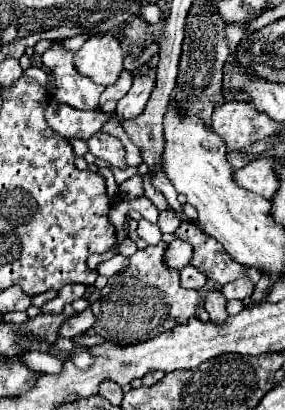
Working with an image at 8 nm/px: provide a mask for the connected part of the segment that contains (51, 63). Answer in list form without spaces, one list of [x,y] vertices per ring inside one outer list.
[[[63,39],[53,41],[53,45],[43,53],[43,65],[55,77],[55,99],[77,109],[97,109],[99,95],[105,87],[93,83],[89,77],[81,77],[77,67],[73,67],[73,51],[63,47]]]

